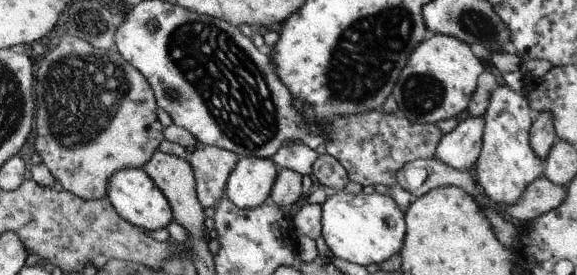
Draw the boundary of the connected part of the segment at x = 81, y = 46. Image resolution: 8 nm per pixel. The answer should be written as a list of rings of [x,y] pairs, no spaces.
[[[69,33],[63,34],[60,37],[59,44],[55,49],[48,50],[43,55],[43,61],[35,73],[35,87],[33,87],[33,93],[35,93],[35,103],[37,103],[37,117],[35,117],[35,147],[37,153],[41,156],[42,162],[47,166],[47,169],[53,174],[55,180],[59,181],[65,190],[75,194],[79,199],[85,199],[87,201],[97,200],[105,198],[107,191],[109,190],[111,177],[117,171],[121,169],[137,169],[137,167],[143,167],[153,157],[158,147],[163,142],[163,125],[159,123],[157,119],[157,97],[154,95],[154,89],[150,86],[146,76],[135,68],[133,64],[127,63],[126,59],[116,48],[107,51],[107,49],[99,49],[91,43],[79,37],[75,37]]]

